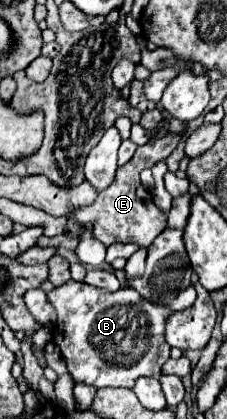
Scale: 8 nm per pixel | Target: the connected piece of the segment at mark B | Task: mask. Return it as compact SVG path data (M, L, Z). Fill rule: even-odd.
M68 281L66 285L50 291L48 299L58 311L54 341L58 343L74 381L94 385L98 389L132 389L138 377L160 377L162 365L170 359L170 345L164 341L164 325L170 313L182 311L194 303L196 289L190 285L170 305L154 305L130 287L110 293L86 283Z

